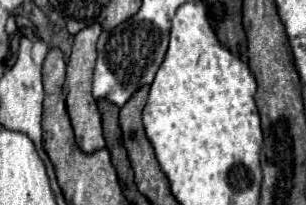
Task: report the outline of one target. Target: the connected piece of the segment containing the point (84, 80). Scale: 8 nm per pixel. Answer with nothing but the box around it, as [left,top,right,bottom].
[66,23,104,153]

